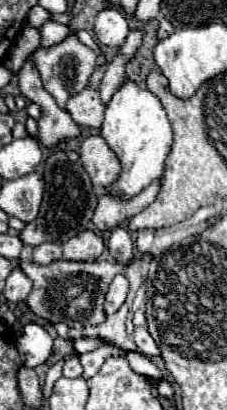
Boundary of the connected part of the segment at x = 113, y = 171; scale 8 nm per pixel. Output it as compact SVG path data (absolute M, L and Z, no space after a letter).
M101 135L87 137L81 143L79 157L93 185L109 187L113 181L117 181L121 173L121 163L117 161L117 155L109 149L109 145Z

